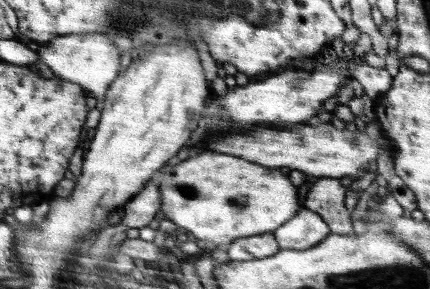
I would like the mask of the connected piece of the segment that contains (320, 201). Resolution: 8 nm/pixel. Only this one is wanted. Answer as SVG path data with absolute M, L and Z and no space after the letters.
M311 177L304 205L327 223L332 233L352 234L359 226L352 222L346 209L346 188L339 178Z

